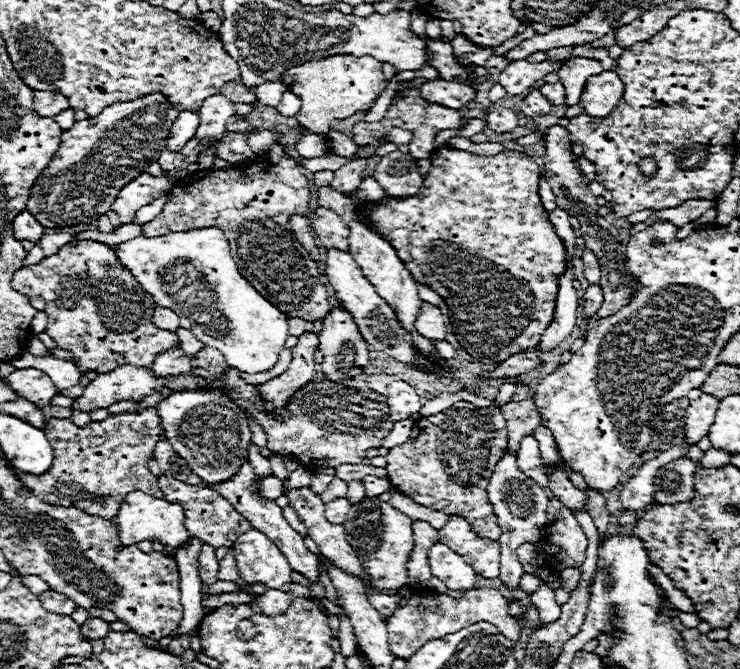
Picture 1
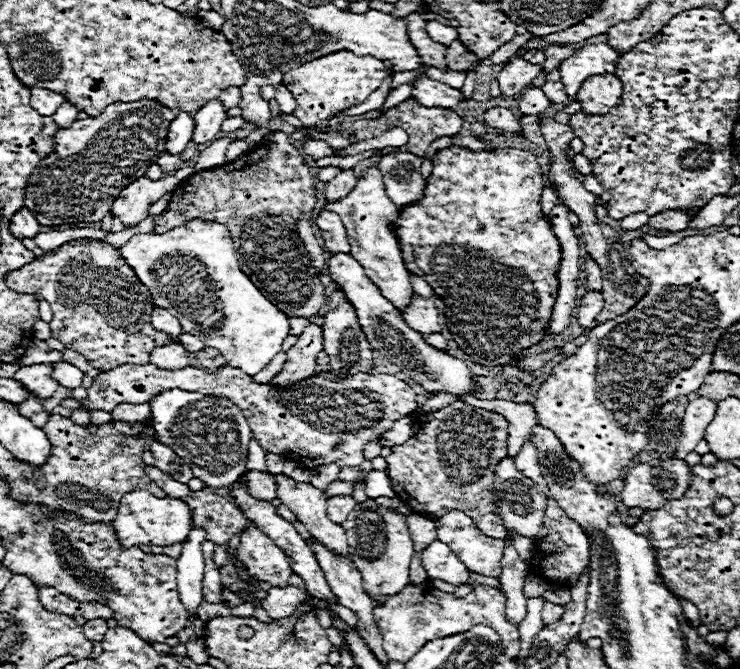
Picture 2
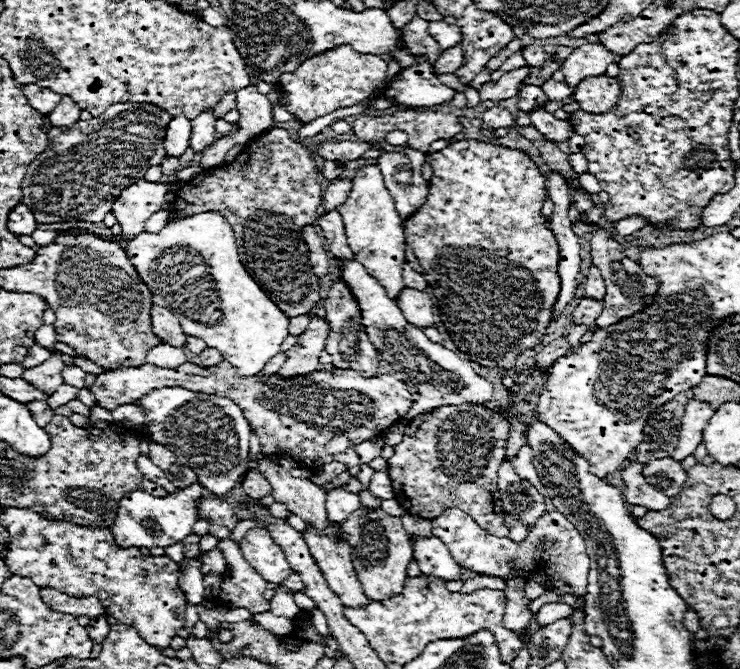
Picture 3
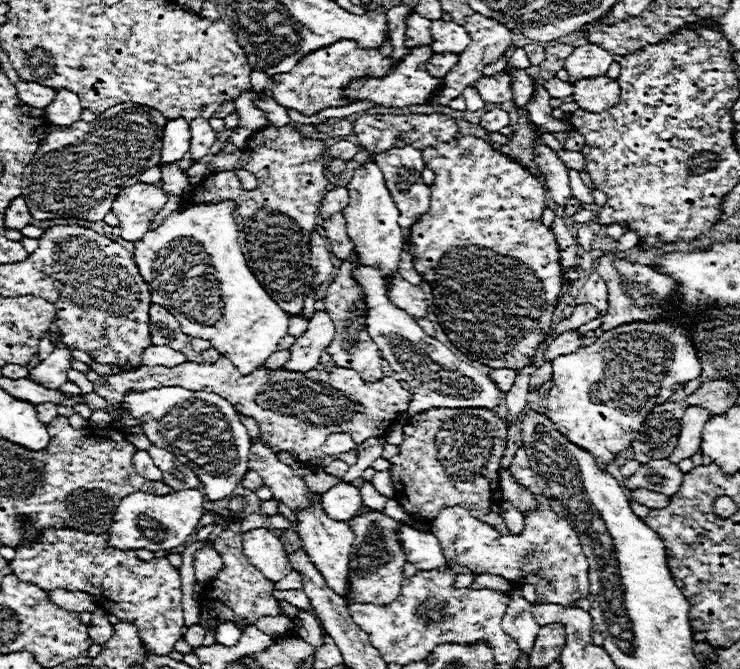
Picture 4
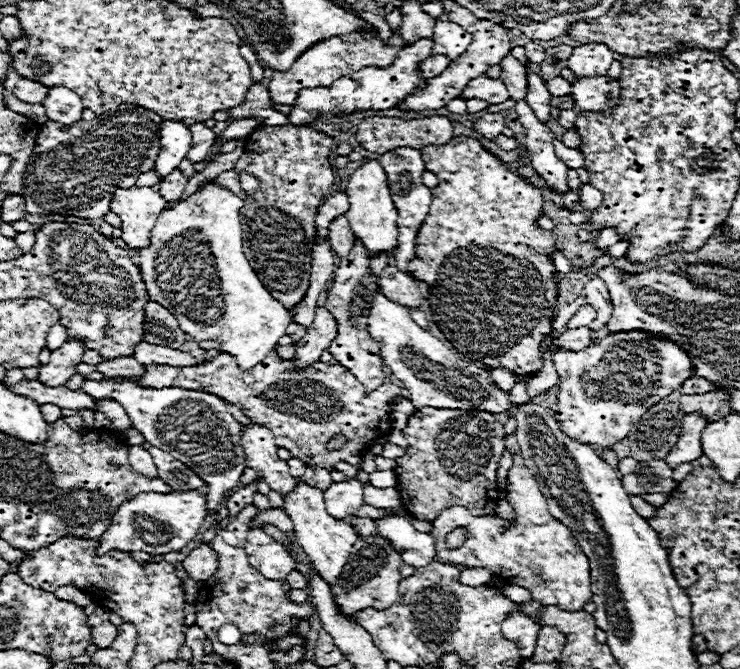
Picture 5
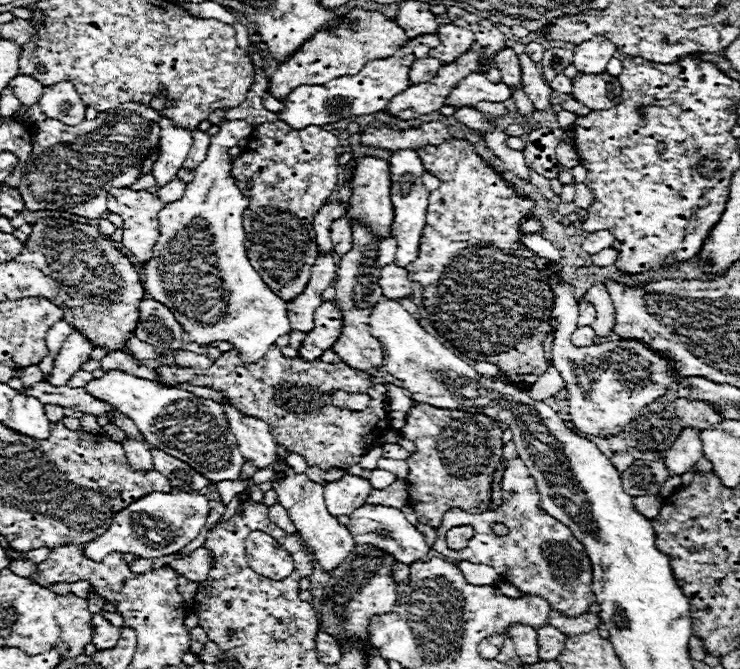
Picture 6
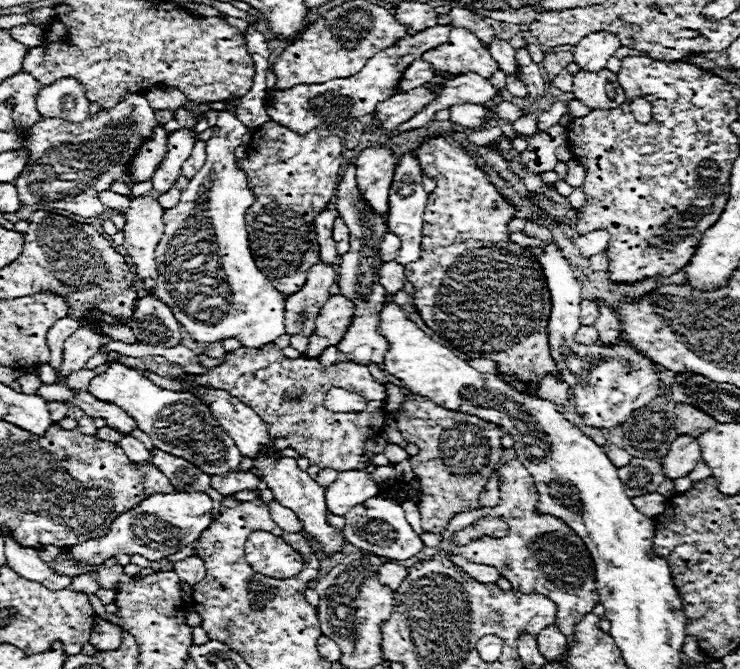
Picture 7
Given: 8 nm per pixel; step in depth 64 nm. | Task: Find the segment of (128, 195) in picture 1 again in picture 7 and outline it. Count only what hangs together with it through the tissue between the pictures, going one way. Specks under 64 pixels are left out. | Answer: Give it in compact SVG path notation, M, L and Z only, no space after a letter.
M104 190L104 192L98 192L98 198L104 206L108 208L116 208L116 210L122 210L126 214L126 226L124 226L124 248L128 250L128 256L132 258L134 262L134 268L136 268L136 276L138 280L142 282L144 290L154 296L152 288L156 286L156 278L158 278L158 270L156 270L156 260L154 260L154 250L156 250L156 244L160 242L162 234L164 234L164 222L162 222L162 206L158 204L158 200L154 198L142 198L142 196L134 196L132 200L128 200L126 196L120 196L112 190Z

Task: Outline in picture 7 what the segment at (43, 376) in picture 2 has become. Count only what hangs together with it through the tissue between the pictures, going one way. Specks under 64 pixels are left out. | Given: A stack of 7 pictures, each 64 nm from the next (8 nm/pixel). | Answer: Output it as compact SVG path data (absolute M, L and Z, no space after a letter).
M84 324L80 326L70 338L66 338L64 342L64 362L62 362L62 376L58 378L58 382L66 380L66 376L74 370L82 370L86 366L86 362L98 352L98 348L102 346L104 336L98 332L98 328Z

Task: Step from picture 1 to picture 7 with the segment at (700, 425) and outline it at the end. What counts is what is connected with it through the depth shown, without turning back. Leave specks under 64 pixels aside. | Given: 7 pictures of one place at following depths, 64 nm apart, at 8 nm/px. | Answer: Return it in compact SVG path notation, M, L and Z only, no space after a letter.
M678 436L670 452L662 458L662 472L668 480L676 480L688 476L698 462L700 462L700 446L696 438Z

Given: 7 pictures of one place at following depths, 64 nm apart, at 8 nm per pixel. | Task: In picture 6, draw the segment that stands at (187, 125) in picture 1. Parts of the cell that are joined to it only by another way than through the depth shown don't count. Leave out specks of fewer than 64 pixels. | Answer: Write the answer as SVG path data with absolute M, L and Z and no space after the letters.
M160 114L160 160L152 168L158 188L166 186L182 168L192 148L192 138L188 137L192 137L190 130L174 126L170 118Z

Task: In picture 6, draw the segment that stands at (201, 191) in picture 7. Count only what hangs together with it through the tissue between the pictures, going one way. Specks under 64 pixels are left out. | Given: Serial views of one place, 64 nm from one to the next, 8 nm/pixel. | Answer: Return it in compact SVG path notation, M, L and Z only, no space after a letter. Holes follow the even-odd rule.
M222 120L220 130L212 136L208 146L208 156L190 184L186 184L182 200L168 204L160 212L160 238L152 248L152 262L144 268L144 290L160 300L164 306L172 308L172 314L182 324L184 332L192 342L210 344L218 340L228 340L244 356L244 362L254 362L268 346L276 342L278 336L290 332L286 318L286 302L276 296L252 268L246 254L246 234L242 228L242 214L250 204L250 198L242 194L232 178L232 156L228 148L238 146L242 138L248 138L252 126L240 120ZM200 264L216 264L222 272L222 282L226 286L224 306L212 306L218 300L204 300L192 292L184 292L182 278L192 278Z

